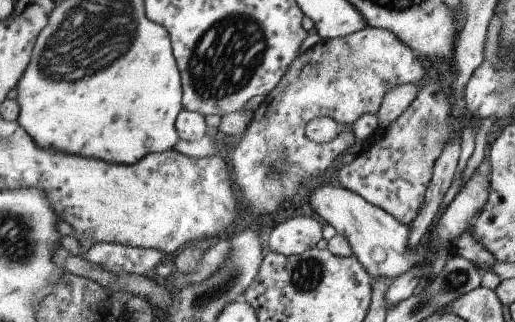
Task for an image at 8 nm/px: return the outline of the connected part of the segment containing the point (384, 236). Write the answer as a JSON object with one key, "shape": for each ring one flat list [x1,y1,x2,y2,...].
{"shape":[[324,185,313,188,308,196,311,209,317,213,327,224,333,227,337,234,341,233,349,242,351,254,357,259,357,262,363,266,370,278,389,278,395,280,396,277,409,272,417,262,425,262,423,254,419,254,417,250,407,248,407,236,409,236,409,227,403,226,401,222,397,222,395,218,391,218,389,214,383,212,378,206,369,204,363,200,355,192,343,188,343,186]]}

